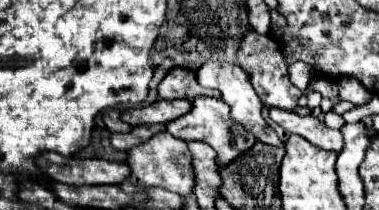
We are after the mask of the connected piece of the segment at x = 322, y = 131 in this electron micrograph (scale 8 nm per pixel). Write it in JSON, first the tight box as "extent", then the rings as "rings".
{"extent":[270,108,342,152],"rings":[[[270,108],[270,118],[280,124],[290,134],[304,136],[308,142],[312,142],[318,148],[340,152],[342,150],[342,132],[328,128],[322,120],[316,116],[298,116],[288,110]]]}

